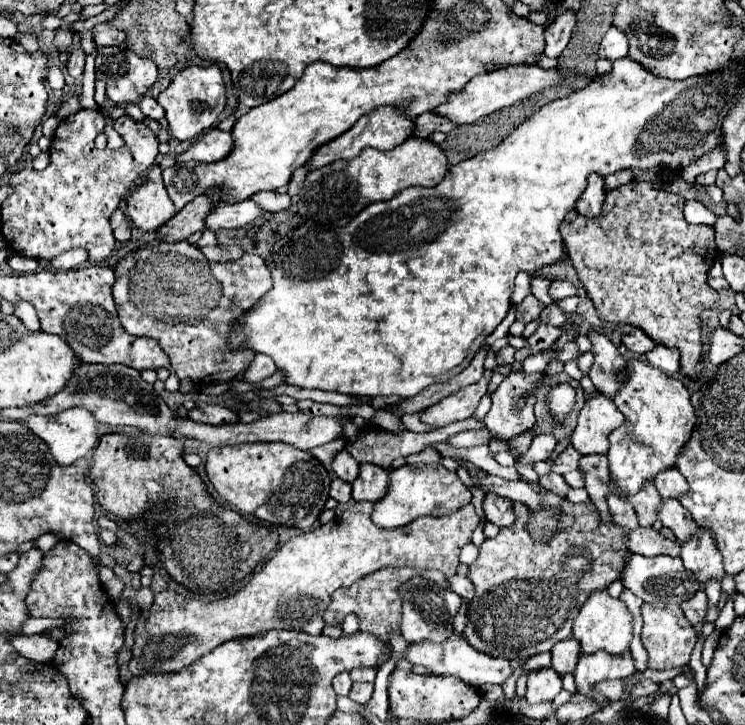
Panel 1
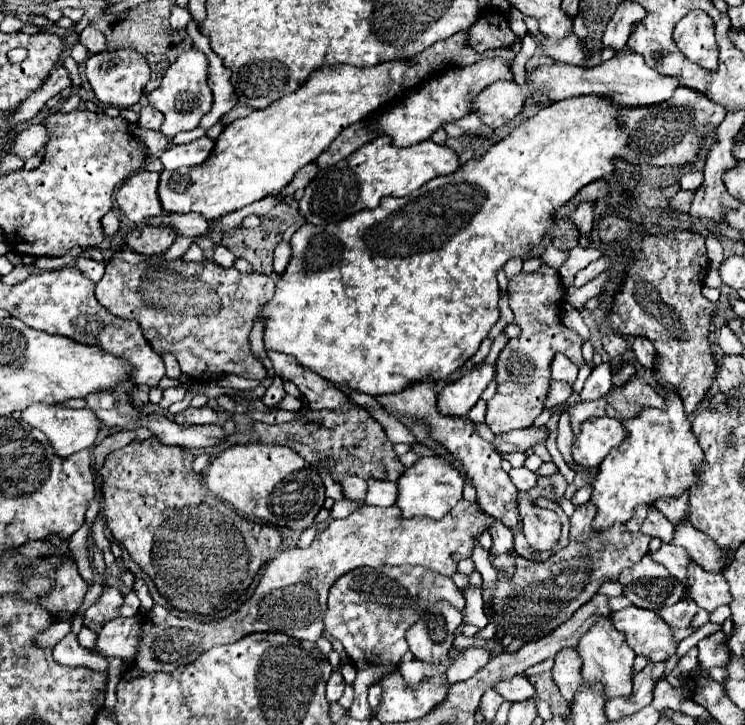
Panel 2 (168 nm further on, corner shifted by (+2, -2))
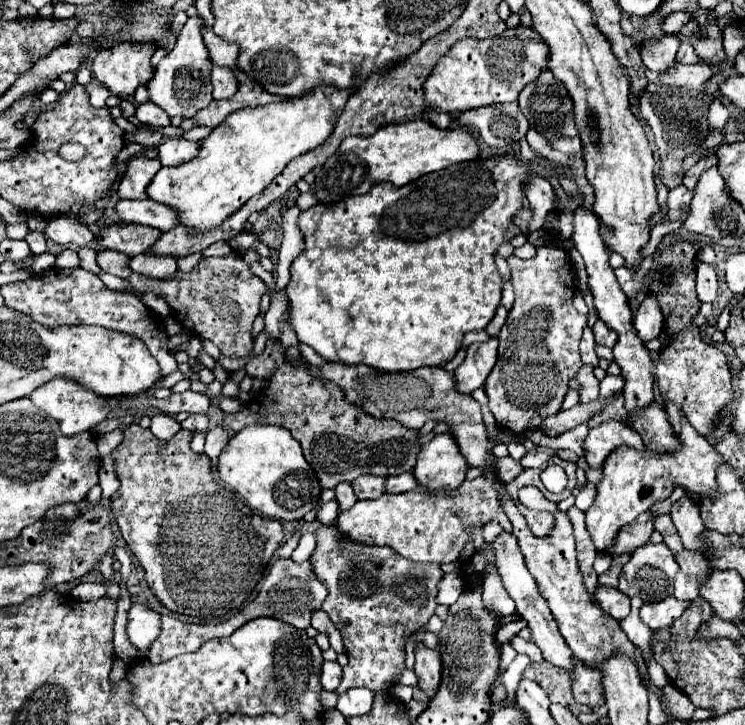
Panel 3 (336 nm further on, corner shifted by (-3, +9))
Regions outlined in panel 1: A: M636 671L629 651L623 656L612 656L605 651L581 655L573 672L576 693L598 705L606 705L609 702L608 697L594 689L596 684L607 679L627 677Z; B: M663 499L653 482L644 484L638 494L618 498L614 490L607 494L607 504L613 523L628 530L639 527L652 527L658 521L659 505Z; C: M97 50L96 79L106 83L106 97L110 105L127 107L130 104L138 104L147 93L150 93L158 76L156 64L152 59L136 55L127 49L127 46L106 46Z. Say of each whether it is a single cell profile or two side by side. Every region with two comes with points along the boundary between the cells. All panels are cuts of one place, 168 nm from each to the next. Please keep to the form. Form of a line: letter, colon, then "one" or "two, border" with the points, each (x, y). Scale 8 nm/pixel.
A: one
B: two, border (624, 499), (632, 505), (639, 525)
C: one

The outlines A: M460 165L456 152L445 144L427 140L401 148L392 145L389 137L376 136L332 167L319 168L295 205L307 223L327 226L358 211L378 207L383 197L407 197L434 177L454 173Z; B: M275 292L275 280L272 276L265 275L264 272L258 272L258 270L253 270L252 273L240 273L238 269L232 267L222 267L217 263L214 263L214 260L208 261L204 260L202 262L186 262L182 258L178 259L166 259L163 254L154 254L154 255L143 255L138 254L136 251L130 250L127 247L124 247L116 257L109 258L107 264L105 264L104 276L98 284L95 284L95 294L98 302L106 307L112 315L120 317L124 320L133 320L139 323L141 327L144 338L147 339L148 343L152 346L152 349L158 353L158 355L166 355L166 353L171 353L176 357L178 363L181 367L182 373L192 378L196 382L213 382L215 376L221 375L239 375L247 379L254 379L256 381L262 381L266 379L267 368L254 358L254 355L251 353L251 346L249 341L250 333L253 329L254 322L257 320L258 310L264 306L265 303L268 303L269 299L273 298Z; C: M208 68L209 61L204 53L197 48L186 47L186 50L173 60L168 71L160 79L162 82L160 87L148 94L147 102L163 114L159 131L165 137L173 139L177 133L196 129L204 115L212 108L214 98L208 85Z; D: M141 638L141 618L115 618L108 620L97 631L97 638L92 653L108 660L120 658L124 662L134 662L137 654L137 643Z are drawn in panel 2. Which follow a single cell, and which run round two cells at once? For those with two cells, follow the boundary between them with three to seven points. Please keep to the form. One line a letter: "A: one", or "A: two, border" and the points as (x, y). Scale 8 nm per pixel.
A: one
B: one
C: one
D: one

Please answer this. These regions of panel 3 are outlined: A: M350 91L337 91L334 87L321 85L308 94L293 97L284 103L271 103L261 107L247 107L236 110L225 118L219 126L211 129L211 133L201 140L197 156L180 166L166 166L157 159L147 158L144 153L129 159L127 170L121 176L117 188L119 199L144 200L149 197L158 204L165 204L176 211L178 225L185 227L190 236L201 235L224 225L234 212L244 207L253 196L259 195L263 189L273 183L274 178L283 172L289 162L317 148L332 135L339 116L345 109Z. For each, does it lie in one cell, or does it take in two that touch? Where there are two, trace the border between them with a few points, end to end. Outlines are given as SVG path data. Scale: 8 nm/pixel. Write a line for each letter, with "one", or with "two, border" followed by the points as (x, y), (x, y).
A: two, border (161, 166), (144, 190), (147, 197)

